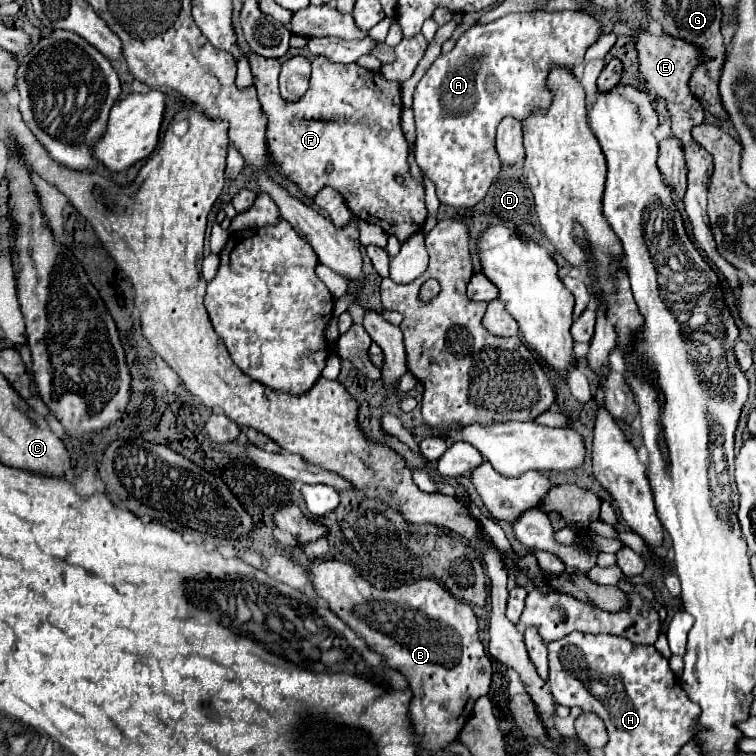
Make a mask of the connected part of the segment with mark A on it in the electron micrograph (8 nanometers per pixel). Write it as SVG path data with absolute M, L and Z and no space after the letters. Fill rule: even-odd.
M577 10L507 14L489 24L473 24L457 36L449 52L439 54L413 94L417 124L415 160L435 182L439 202L455 208L471 208L485 198L493 178L499 174L499 156L495 152L495 128L499 120L503 116L523 120L533 108L547 108L547 104L551 104L551 92L545 88L549 68L553 64L565 68L581 64L585 50L597 42L599 36L601 24L593 16Z

